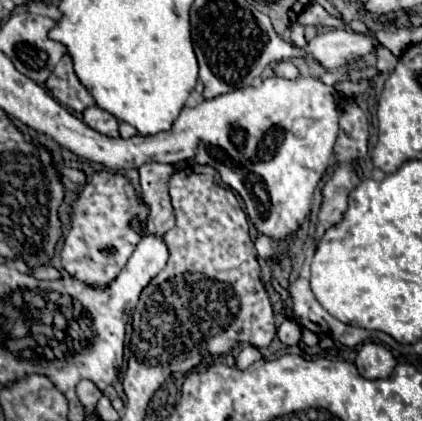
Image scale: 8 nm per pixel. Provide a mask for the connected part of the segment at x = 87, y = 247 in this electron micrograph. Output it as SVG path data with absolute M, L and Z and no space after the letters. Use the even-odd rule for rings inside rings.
M94 172L92 178L88 178L84 190L78 194L76 202L74 202L74 210L72 210L72 226L64 238L64 248L62 248L62 266L82 284L90 286L90 288L104 288L108 286L124 268L124 264L128 262L130 254L134 252L136 244L142 238L142 230L146 228L146 218L148 218L148 206L144 206L144 202L138 198L134 186L122 176L122 174L114 174L114 172ZM138 220L138 228L132 226L132 222Z

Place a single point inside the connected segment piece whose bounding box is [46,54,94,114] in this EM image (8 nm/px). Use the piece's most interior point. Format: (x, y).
(63, 83)

